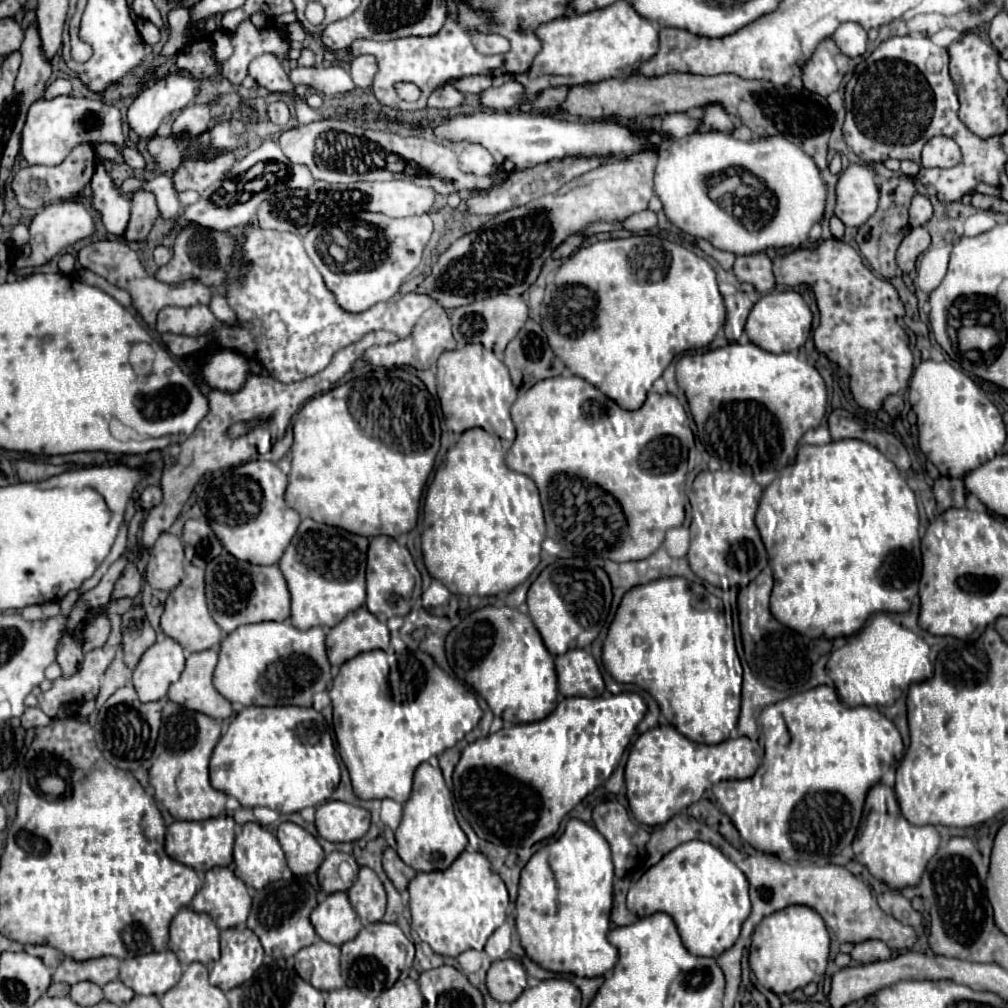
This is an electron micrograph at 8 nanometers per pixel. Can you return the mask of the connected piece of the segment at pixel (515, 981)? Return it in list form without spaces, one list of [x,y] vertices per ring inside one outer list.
[[[497,960],[487,972],[487,988],[497,1002],[513,1002],[527,988],[527,972],[517,960]]]

